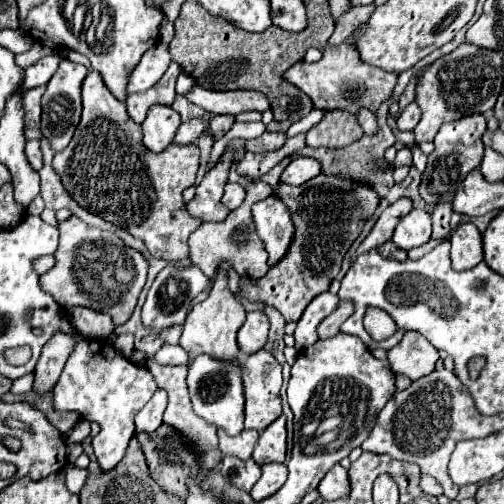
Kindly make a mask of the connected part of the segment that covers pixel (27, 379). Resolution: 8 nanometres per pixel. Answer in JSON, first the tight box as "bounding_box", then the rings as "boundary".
{"bounding_box":[11,372,35,394],"boundary":[[[29,372],[25,376],[21,376],[21,380],[13,380],[13,386],[11,386],[11,392],[15,394],[23,394],[23,392],[29,392],[33,388],[33,380],[35,380],[35,374]]]}

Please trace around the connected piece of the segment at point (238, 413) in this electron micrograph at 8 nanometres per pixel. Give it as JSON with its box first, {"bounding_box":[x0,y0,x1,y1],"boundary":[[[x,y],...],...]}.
{"bounding_box":[187,356,243,436],"boundary":[[[199,356],[189,366],[187,386],[193,402],[193,410],[201,416],[207,424],[215,428],[223,428],[229,436],[237,436],[243,430],[243,386],[241,386],[241,366],[219,362],[209,356]]]}

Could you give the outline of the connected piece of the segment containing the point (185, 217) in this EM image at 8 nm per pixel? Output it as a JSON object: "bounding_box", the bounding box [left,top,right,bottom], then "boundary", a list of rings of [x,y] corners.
{"bounding_box":[53,72,201,262],"boundary":[[[89,72],[83,80],[81,122],[69,146],[55,154],[53,168],[81,208],[143,240],[153,258],[177,262],[189,256],[187,238],[201,220],[187,212],[181,192],[195,184],[199,148],[171,144],[159,154],[147,150],[141,142],[141,126],[129,118],[125,104],[111,96],[97,72]]]}

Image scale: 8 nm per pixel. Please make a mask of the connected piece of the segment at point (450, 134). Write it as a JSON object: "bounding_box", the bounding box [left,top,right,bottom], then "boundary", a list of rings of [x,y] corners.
{"bounding_box":[421,114,487,204],"boundary":[[[473,114],[465,116],[463,120],[455,120],[449,124],[443,124],[435,136],[435,150],[429,154],[427,160],[427,170],[425,176],[421,176],[421,196],[431,202],[431,204],[441,204],[441,202],[451,202],[455,196],[455,190],[461,186],[465,176],[481,164],[483,158],[483,144],[481,136],[487,130],[487,120],[483,114]]]}

